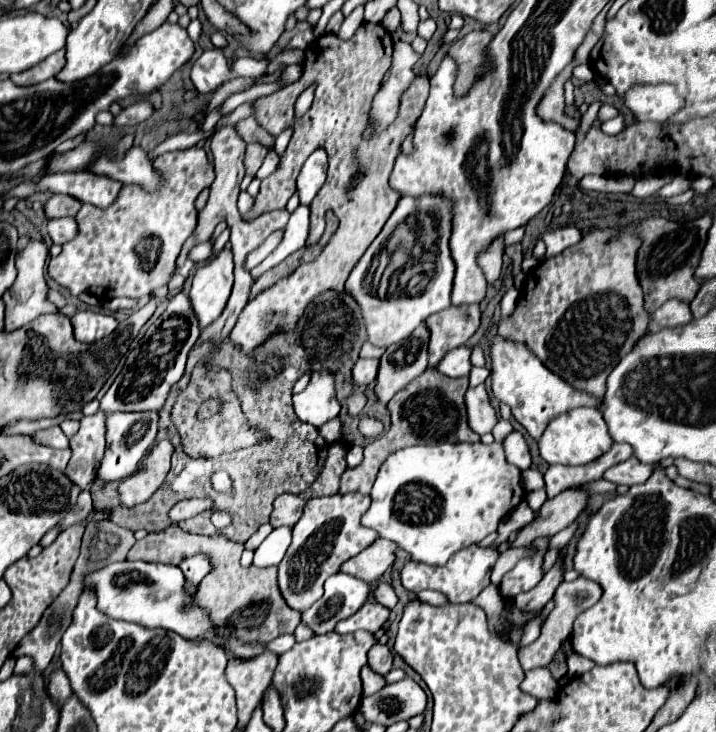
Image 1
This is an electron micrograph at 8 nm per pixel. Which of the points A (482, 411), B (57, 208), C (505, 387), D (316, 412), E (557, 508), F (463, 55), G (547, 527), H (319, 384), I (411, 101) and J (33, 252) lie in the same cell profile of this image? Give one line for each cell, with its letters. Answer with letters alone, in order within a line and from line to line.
A
B
C
D H
E G
F
I
J

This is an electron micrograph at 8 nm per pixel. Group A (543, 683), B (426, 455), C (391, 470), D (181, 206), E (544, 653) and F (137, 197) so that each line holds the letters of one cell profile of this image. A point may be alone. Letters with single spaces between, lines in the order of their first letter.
A
B C
D F
E

